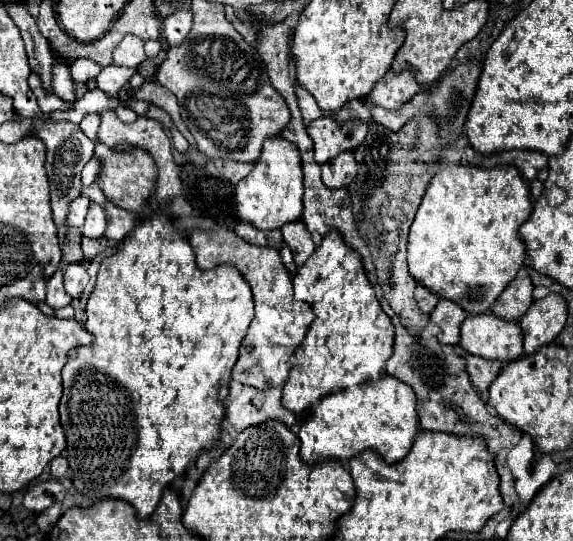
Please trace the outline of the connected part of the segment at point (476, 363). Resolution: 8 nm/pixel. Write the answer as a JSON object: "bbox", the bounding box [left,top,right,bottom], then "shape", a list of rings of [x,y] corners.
{"bbox":[467,354,503,394],"shape":[[[471,354],[467,356],[467,374],[469,374],[471,384],[475,386],[475,390],[479,394],[491,386],[491,382],[497,378],[501,368],[503,368],[503,364],[497,360],[489,362],[489,360],[479,358],[479,356],[471,356]]]}

